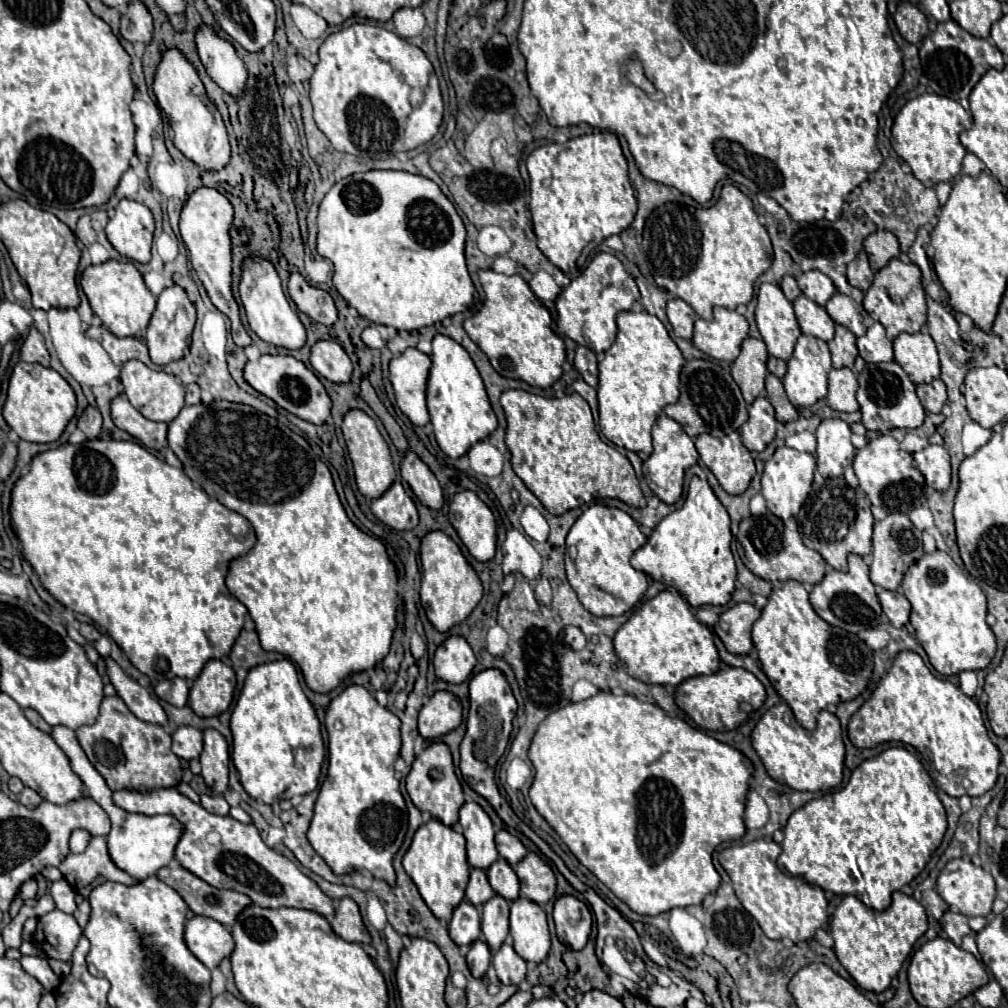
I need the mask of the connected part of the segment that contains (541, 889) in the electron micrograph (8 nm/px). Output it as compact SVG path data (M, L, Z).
M529 853L521 863L517 863L515 873L521 883L521 895L533 903L545 905L555 895L555 875L551 867L535 853Z

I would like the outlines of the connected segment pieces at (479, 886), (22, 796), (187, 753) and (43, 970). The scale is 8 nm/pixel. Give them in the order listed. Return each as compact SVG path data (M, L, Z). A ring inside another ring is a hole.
M471 869L471 877L469 877L469 883L467 883L467 891L465 891L467 901L473 903L475 907L481 907L493 895L495 893L493 893L493 889L487 881L487 875L481 869Z
M25 787L21 793L19 793L19 803L23 803L23 805L27 805L27 807L35 807L35 805L39 805L43 799L39 797L39 793L37 791L33 791L31 787Z
M179 727L173 735L173 753L181 759L197 759L203 751L203 731L195 727Z
M22 956L20 959L21 966L29 975L33 975L47 991L57 989L59 979L55 977L49 963L42 957Z

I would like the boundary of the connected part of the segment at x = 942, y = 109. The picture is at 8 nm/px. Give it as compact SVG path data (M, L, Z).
M925 93L907 101L893 121L893 149L911 165L913 175L925 185L935 187L939 181L951 181L961 173L961 161L965 147L959 141L959 133L973 125L971 115L953 99L943 95Z

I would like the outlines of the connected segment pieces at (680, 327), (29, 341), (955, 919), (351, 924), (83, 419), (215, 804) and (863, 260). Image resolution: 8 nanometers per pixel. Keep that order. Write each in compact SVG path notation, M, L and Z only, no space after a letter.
M669 299L667 317L669 317L673 333L677 337L683 337L683 339L693 337L693 323L695 323L697 315L683 299Z
M35 327L29 329L29 335L21 345L21 359L27 363L41 363L43 367L49 367L49 353L43 335Z
M945 911L943 919L941 919L941 925L943 925L945 935L947 935L955 945L961 945L961 937L963 937L963 935L971 935L971 933L973 933L973 931L969 929L969 925L967 925L967 917L961 915L961 913Z
M343 897L339 899L337 907L335 907L335 915L331 919L331 927L337 935L341 935L345 941L353 941L353 943L363 943L369 945L371 937L369 931L363 925L363 917L359 913L359 907L353 899Z
M87 407L87 409L81 413L81 417L77 419L77 427L79 427L89 439L99 437L99 433L101 433L101 413L99 413L99 409Z
M199 795L199 803L201 803L201 807L203 809L207 809L209 813L215 813L215 815L229 815L229 805L227 805L227 801L225 801L225 797L223 795L219 795L219 797L213 797L213 795Z
M859 251L859 255L847 265L847 281L861 291L867 291L873 283L873 271L869 267L865 251Z

